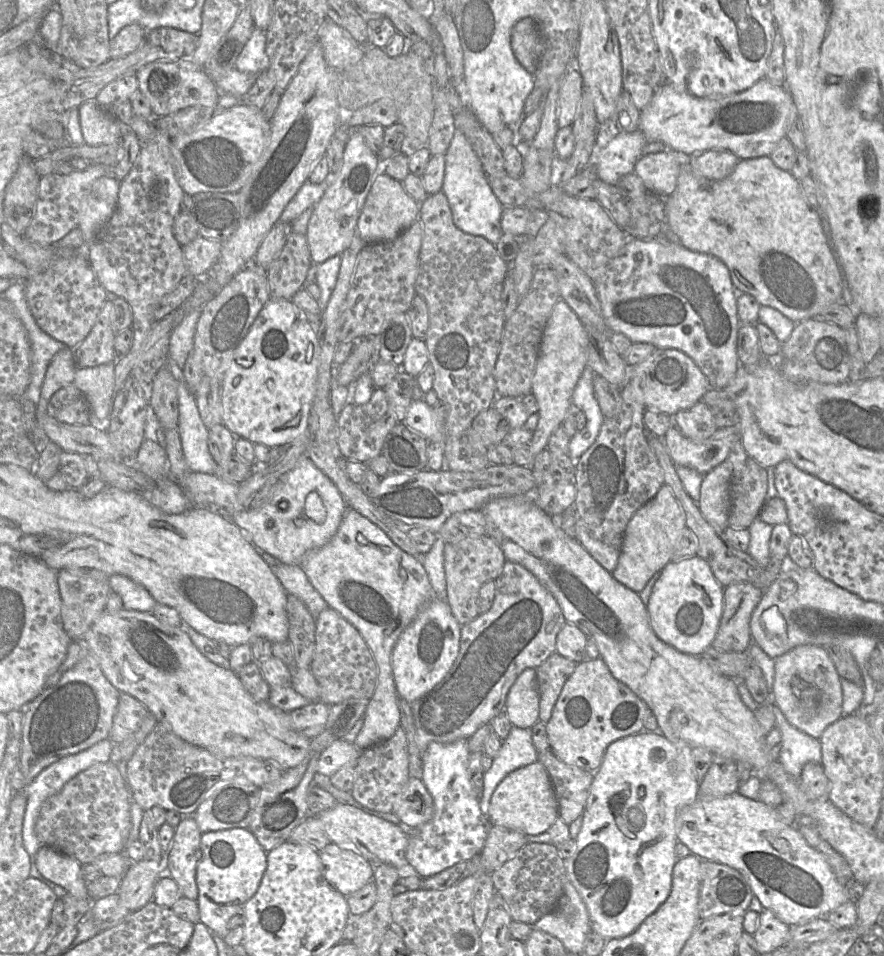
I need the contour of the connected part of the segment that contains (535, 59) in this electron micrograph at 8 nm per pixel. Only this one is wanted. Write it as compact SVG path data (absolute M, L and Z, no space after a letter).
M535 17L522 18L513 26L511 48L523 68L535 74L545 50L544 37Z

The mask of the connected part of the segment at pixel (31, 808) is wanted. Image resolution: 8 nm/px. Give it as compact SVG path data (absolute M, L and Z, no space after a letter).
M101 740L90 748L83 750L79 753L72 754L59 759L48 767L44 768L30 783L28 783L25 790L23 790L26 797L26 807L22 824L22 839L23 845L30 857L30 877L45 883L55 893L57 898L65 896L68 892L61 886L51 882L44 878L37 869L36 866L36 854L43 843L38 839L35 833L35 824L38 818L38 814L43 803L52 795L58 793L63 786L78 773L96 765L110 761L114 743L109 740Z

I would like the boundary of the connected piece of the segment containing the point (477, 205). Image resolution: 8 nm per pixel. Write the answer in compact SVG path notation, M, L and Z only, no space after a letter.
M459 129L455 130L445 153L445 174L441 191L448 200L453 222L458 229L467 234L484 237L497 245L503 234L500 224L503 206L488 183L481 161Z

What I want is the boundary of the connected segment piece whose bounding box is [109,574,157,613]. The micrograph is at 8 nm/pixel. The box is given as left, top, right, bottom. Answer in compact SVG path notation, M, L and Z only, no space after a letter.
M112 575L109 584L111 592L121 597L126 610L150 613L157 604L147 589L126 576Z

